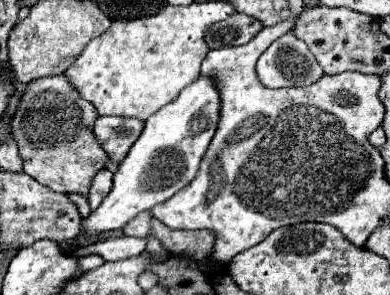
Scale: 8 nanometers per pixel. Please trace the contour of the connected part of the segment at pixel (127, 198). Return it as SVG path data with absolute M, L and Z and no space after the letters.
M200 74L198 80L188 84L174 102L166 104L146 120L140 138L134 142L114 174L110 194L96 210L90 212L88 218L82 218L82 234L86 238L96 238L102 232L122 230L134 216L166 202L182 190L196 176L198 164L218 128L218 120L220 92L216 88L216 80Z

